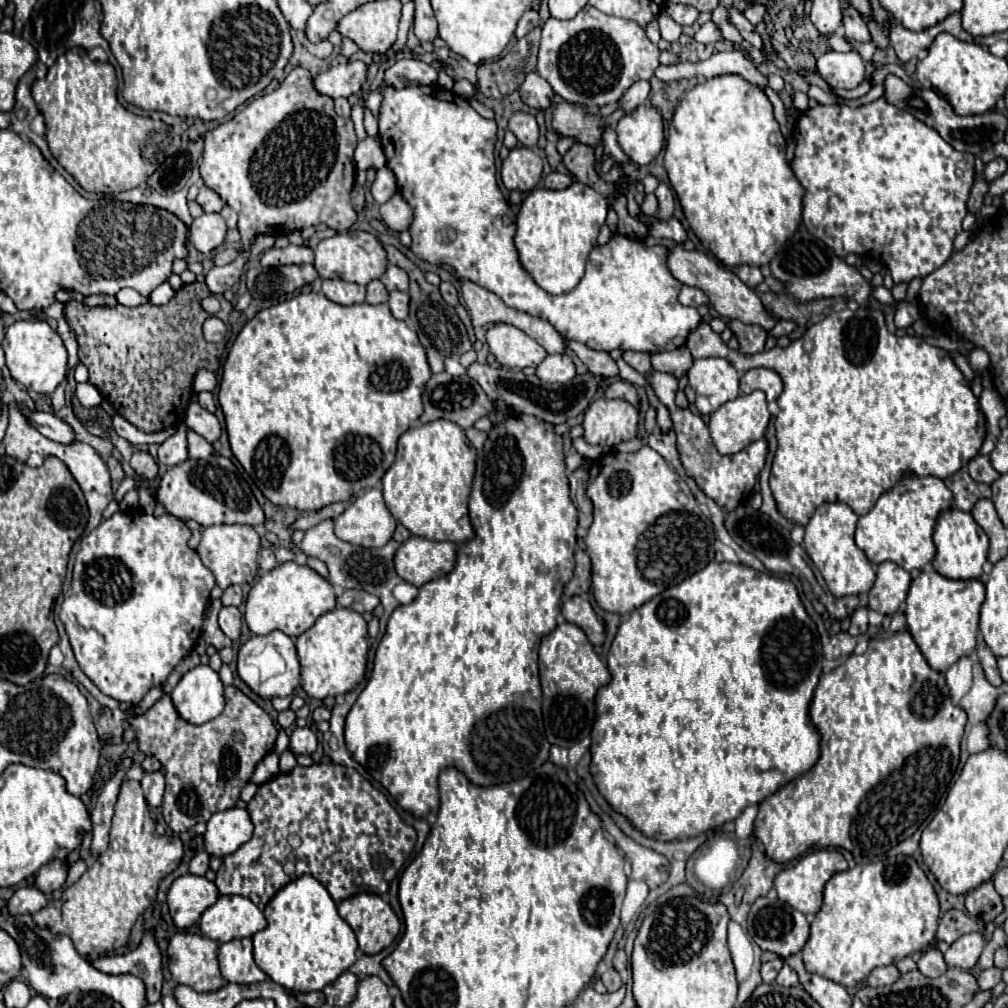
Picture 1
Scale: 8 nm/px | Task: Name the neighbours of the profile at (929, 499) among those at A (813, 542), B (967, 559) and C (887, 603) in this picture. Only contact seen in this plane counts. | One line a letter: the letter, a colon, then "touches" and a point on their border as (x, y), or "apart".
A: touches (859, 547)
B: touches (933, 532)
C: touches (895, 563)

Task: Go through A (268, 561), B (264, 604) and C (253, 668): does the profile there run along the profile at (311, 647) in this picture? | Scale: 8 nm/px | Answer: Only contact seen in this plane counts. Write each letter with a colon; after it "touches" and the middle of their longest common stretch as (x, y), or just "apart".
A: apart
B: touches (315, 621)
C: touches (298, 660)

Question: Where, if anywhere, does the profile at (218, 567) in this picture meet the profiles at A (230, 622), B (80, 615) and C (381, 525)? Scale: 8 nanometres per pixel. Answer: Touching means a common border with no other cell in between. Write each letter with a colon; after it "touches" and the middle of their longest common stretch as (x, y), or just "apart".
A: apart
B: touches (205, 566)
C: apart

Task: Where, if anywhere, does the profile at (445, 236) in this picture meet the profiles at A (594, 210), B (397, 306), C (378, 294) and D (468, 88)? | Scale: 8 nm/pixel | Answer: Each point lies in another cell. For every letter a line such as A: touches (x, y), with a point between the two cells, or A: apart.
A: touches (531, 275)
B: apart
C: apart
D: touches (463, 97)

